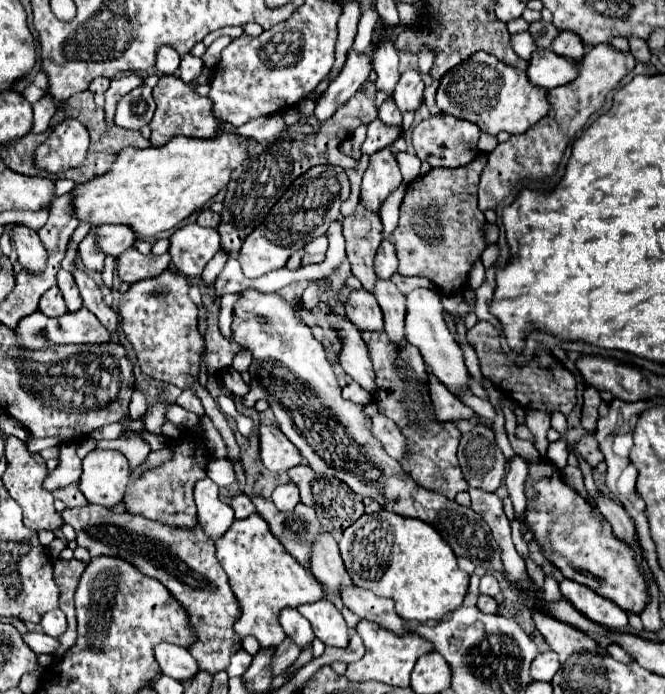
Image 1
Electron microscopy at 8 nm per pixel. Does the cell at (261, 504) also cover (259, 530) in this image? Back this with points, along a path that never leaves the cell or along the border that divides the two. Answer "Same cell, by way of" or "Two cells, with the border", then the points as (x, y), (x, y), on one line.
Two cells, with the border (256, 512), (267, 522), (270, 532), (282, 543), (282, 548), (285, 548), (286, 552), (290, 553), (290, 556)

